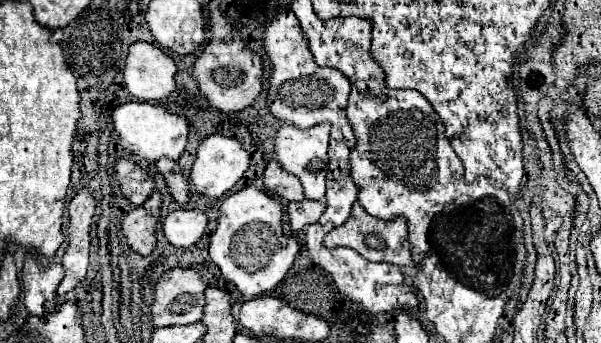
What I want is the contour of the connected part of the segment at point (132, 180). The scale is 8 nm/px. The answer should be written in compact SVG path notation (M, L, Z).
M130 160L114 162L114 178L120 184L124 198L134 206L140 206L152 194L148 188L150 186L148 182L152 182L152 190L154 190L154 174L140 168L138 164L134 164Z

